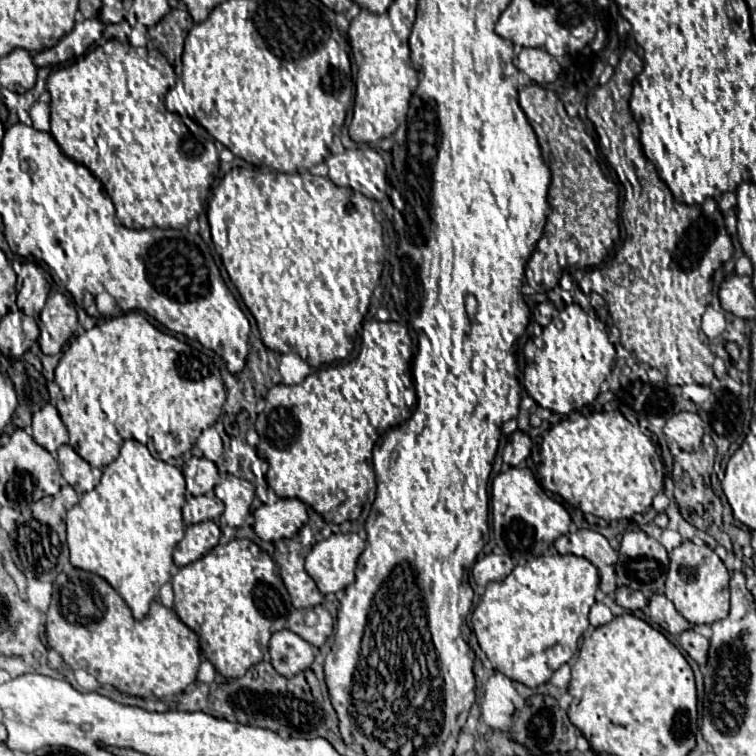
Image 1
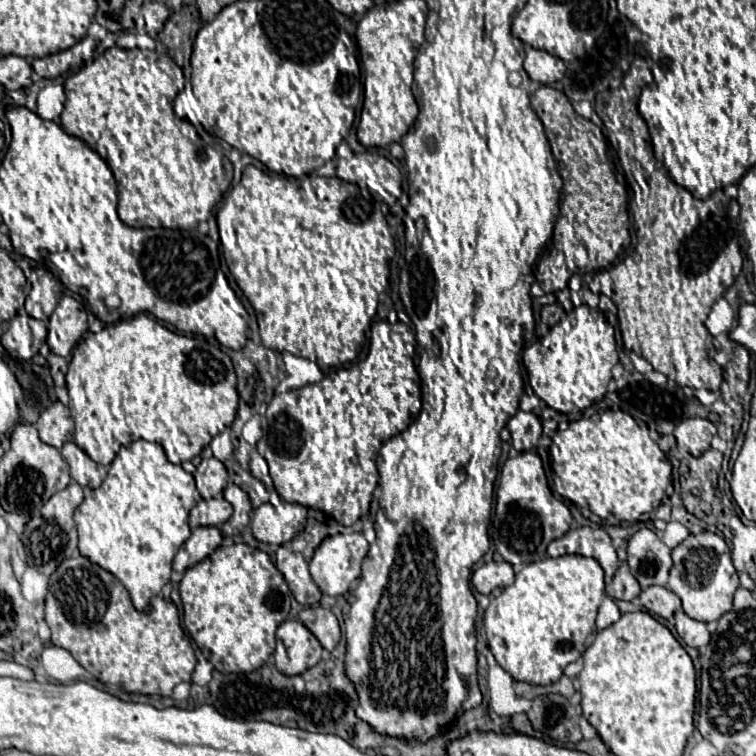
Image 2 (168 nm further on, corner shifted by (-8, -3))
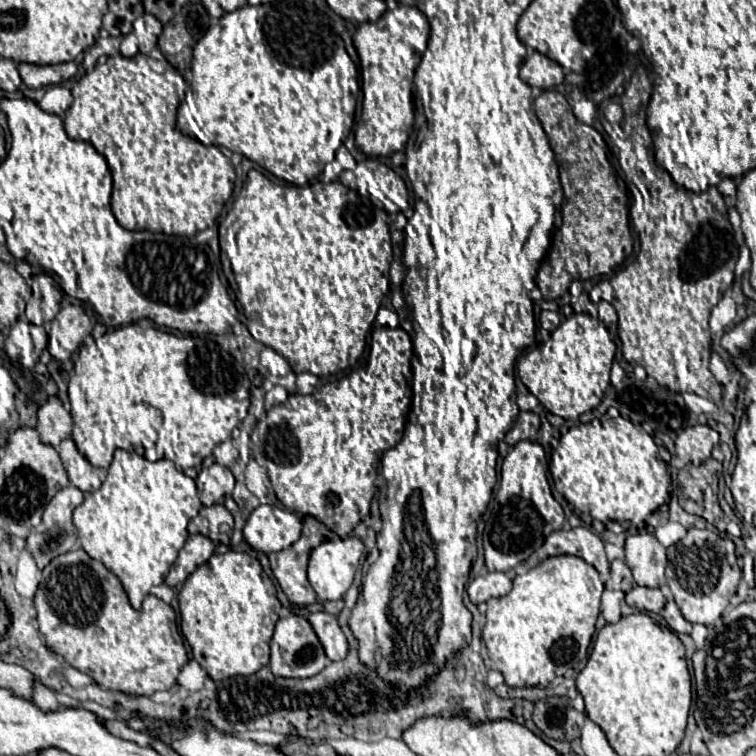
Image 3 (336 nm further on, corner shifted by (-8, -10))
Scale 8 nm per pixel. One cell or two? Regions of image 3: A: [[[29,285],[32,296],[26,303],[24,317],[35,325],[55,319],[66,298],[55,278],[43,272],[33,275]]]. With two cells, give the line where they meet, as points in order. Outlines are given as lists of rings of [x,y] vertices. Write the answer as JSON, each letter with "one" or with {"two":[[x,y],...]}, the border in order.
{"A":"one"}

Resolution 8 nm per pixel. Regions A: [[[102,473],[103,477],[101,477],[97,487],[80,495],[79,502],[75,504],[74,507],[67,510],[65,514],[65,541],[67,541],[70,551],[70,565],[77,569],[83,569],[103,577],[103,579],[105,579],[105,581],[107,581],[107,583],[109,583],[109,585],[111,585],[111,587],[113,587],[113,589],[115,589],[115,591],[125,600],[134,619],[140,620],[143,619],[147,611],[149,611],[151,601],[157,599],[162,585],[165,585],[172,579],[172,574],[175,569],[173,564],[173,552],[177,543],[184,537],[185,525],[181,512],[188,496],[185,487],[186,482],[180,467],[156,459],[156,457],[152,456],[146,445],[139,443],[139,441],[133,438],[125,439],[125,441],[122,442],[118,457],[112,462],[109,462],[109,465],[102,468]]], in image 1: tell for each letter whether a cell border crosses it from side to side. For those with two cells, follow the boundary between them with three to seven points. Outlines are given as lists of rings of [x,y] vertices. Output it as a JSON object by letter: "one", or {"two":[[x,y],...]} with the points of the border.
{"A":"one"}

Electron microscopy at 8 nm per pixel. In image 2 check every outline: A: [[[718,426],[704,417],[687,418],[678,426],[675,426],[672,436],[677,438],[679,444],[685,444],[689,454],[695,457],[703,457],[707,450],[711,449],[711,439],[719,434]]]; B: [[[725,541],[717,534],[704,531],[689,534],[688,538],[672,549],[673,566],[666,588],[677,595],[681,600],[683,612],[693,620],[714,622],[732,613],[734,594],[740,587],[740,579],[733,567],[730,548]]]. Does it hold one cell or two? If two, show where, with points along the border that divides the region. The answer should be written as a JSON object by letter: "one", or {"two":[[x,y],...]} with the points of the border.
{"A":"one","B":"one"}

